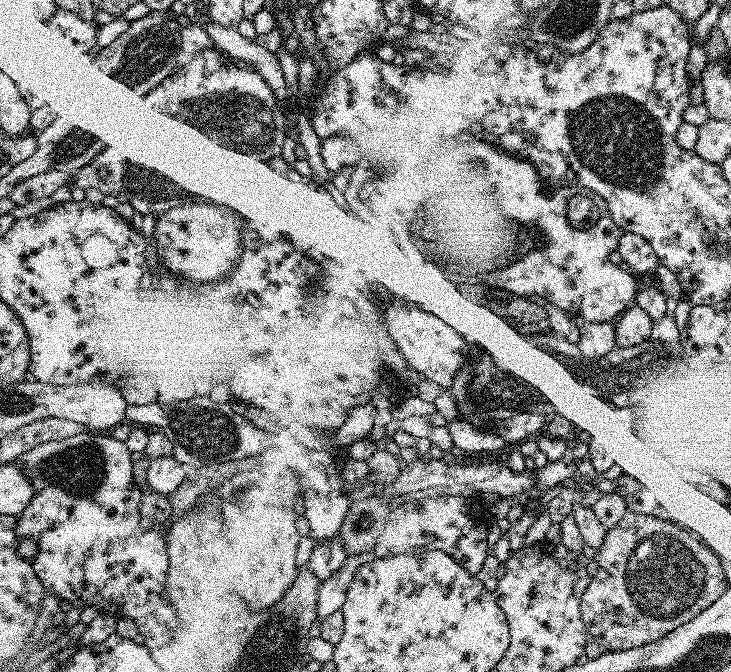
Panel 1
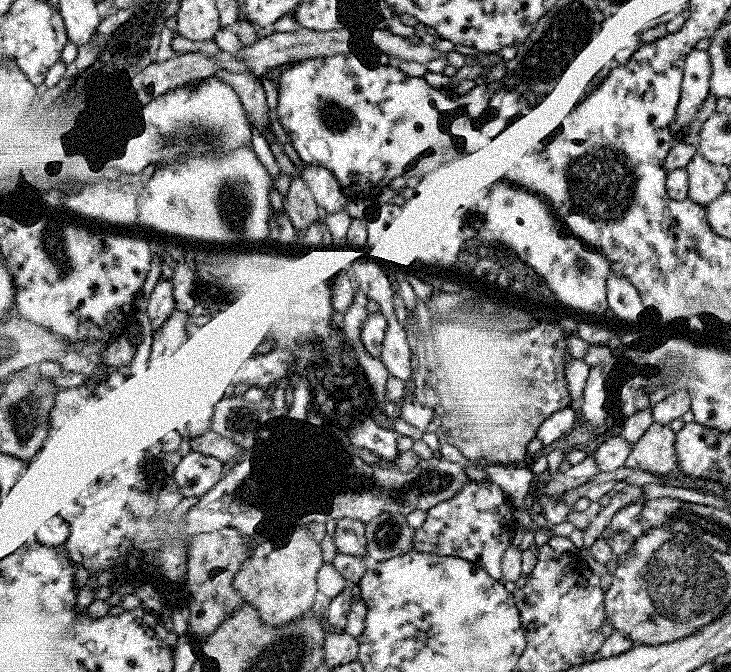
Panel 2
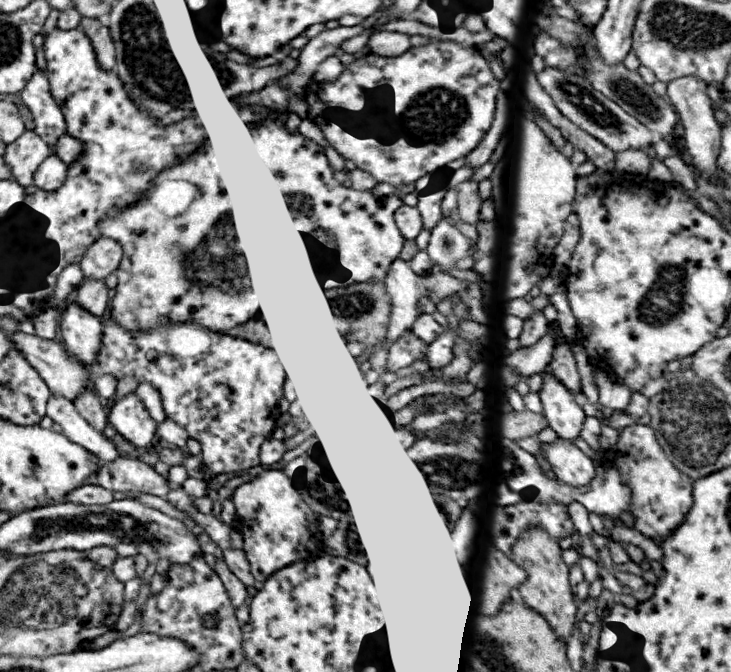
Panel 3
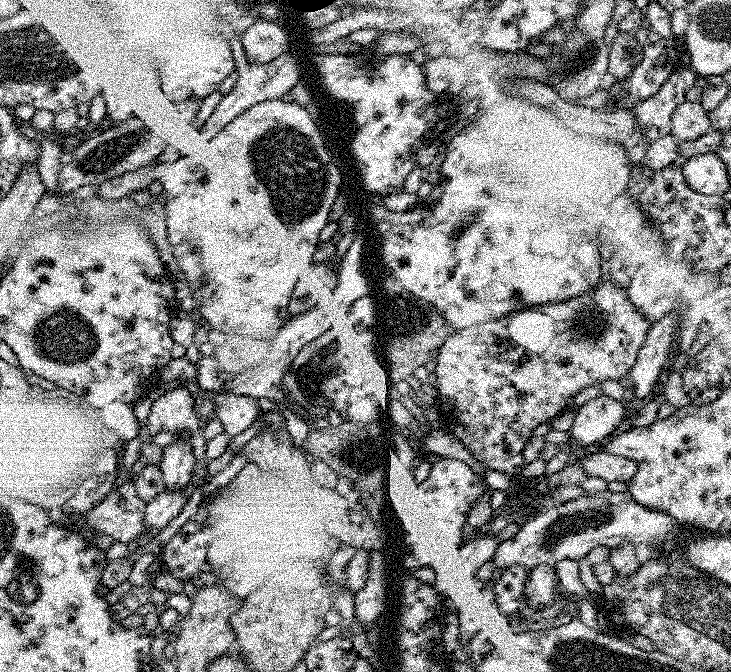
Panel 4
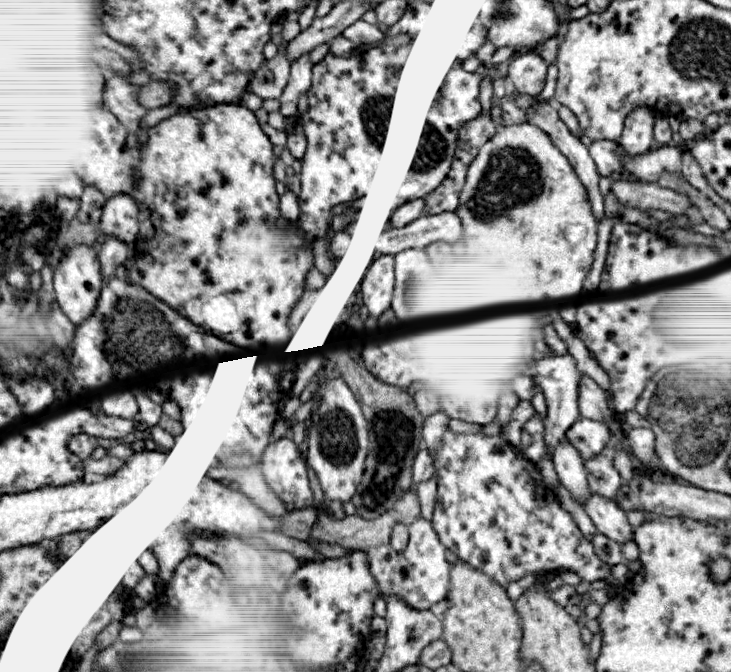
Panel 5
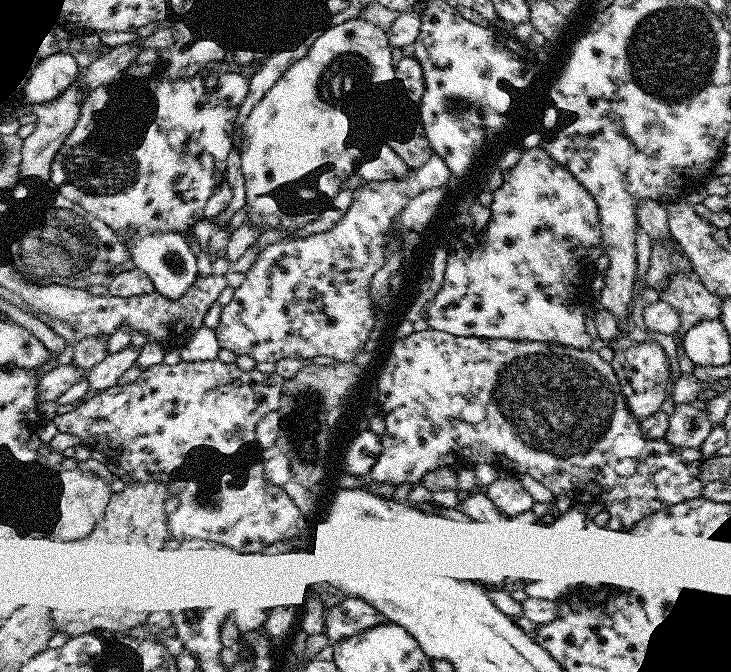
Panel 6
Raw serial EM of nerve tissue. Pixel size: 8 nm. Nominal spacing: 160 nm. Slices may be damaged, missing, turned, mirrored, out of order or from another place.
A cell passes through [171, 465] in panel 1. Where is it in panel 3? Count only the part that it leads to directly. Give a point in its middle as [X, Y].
[572, 468]

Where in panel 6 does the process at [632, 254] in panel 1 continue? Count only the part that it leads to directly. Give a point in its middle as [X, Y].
[641, 106]

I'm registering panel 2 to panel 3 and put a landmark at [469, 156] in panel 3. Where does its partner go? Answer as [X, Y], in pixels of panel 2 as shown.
[302, 164]

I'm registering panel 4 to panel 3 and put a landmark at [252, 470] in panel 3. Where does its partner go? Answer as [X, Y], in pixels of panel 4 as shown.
[468, 461]

